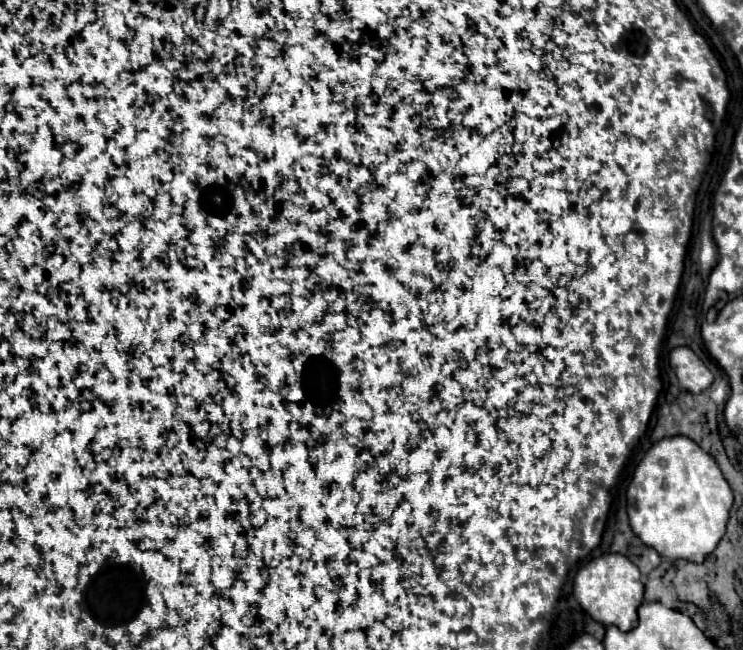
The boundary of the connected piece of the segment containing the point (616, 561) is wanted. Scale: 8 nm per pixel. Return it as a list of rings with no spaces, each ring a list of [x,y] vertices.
[[[605,554],[597,560],[591,560],[583,568],[579,568],[573,580],[573,596],[581,604],[581,608],[597,622],[611,626],[615,624],[619,630],[629,632],[637,626],[637,608],[643,602],[645,584],[641,582],[639,568],[621,554]]]

